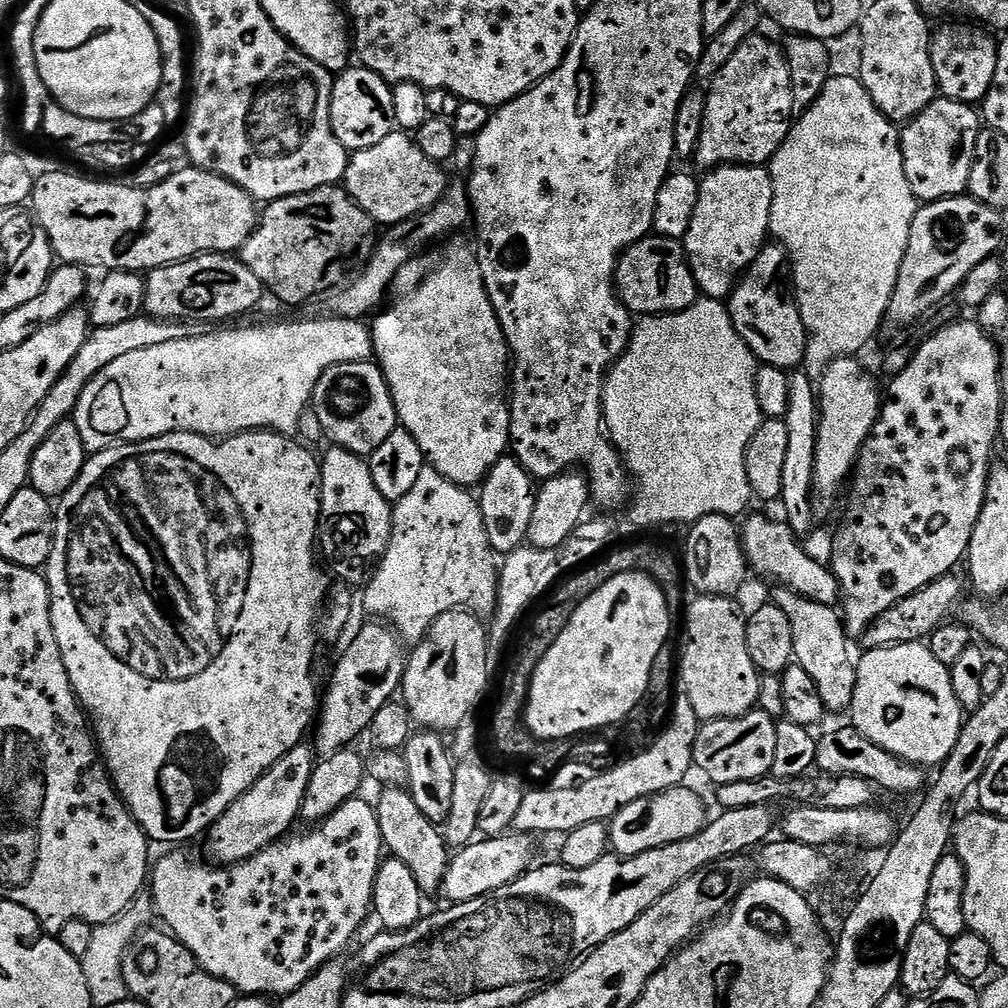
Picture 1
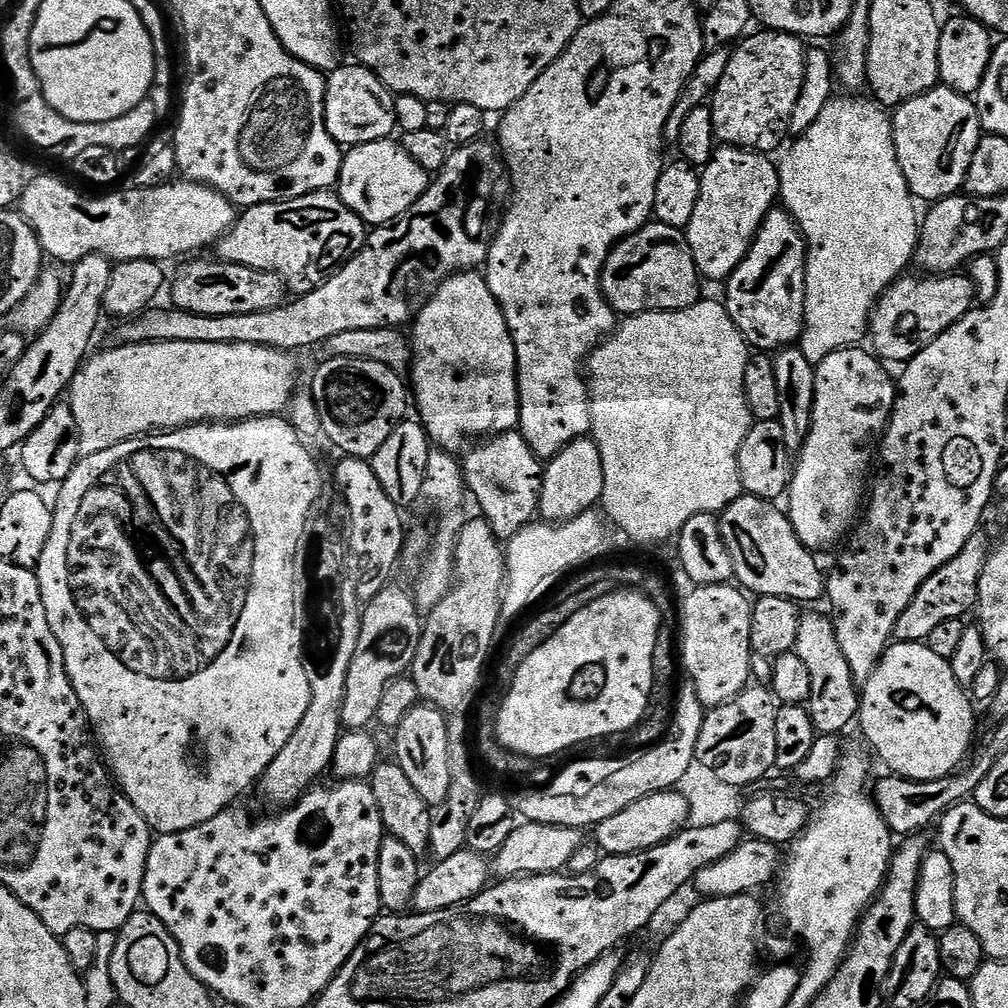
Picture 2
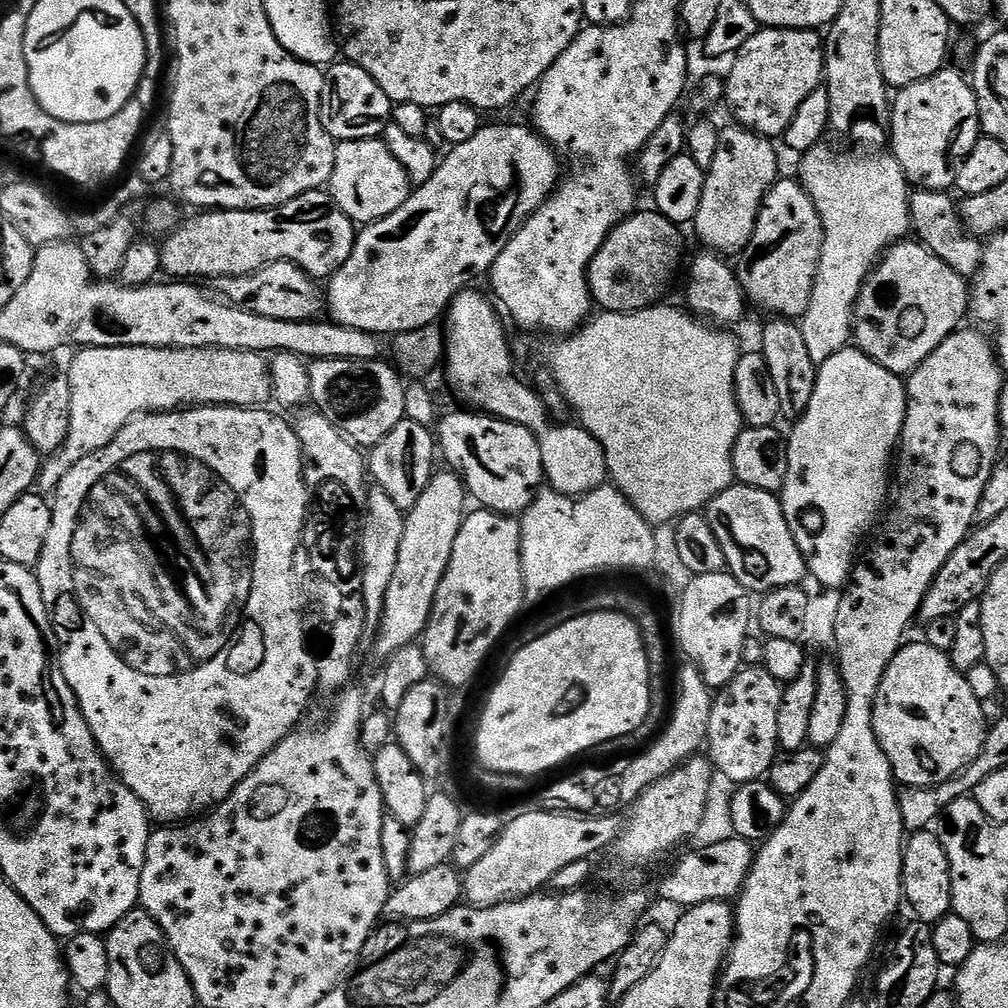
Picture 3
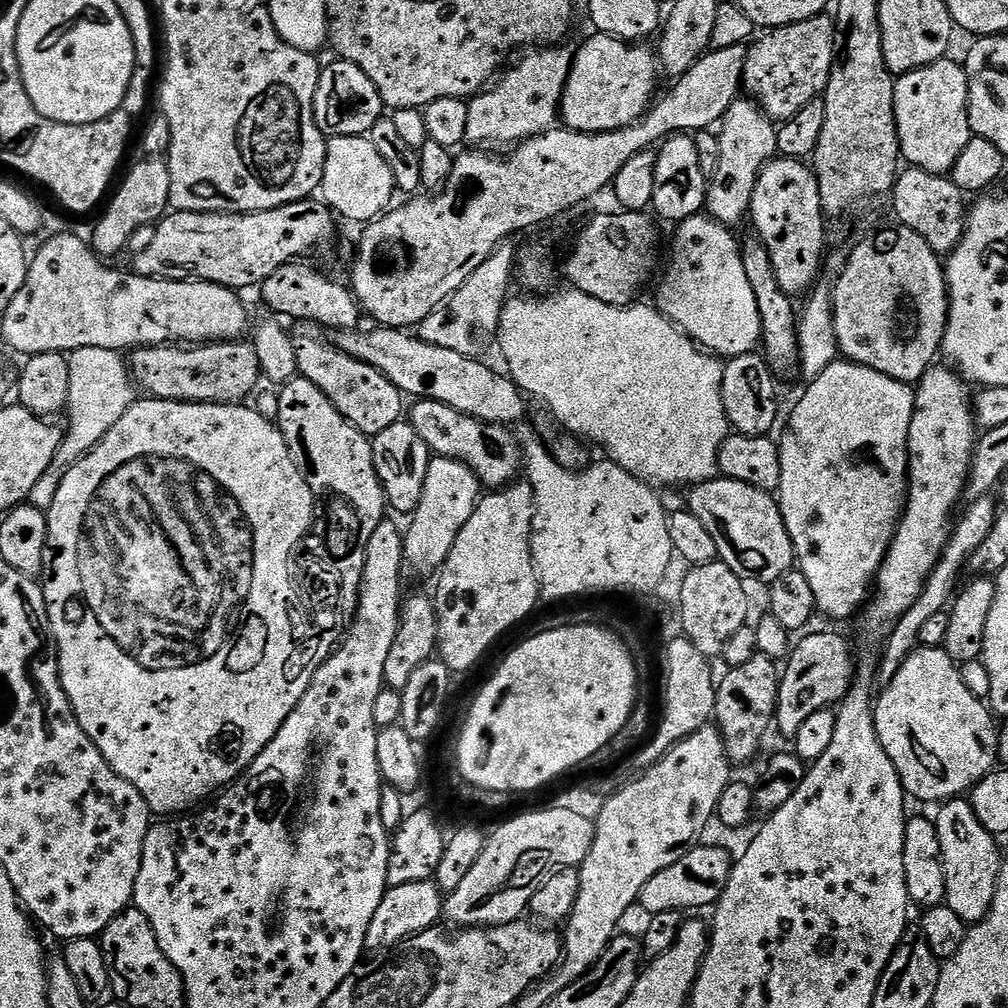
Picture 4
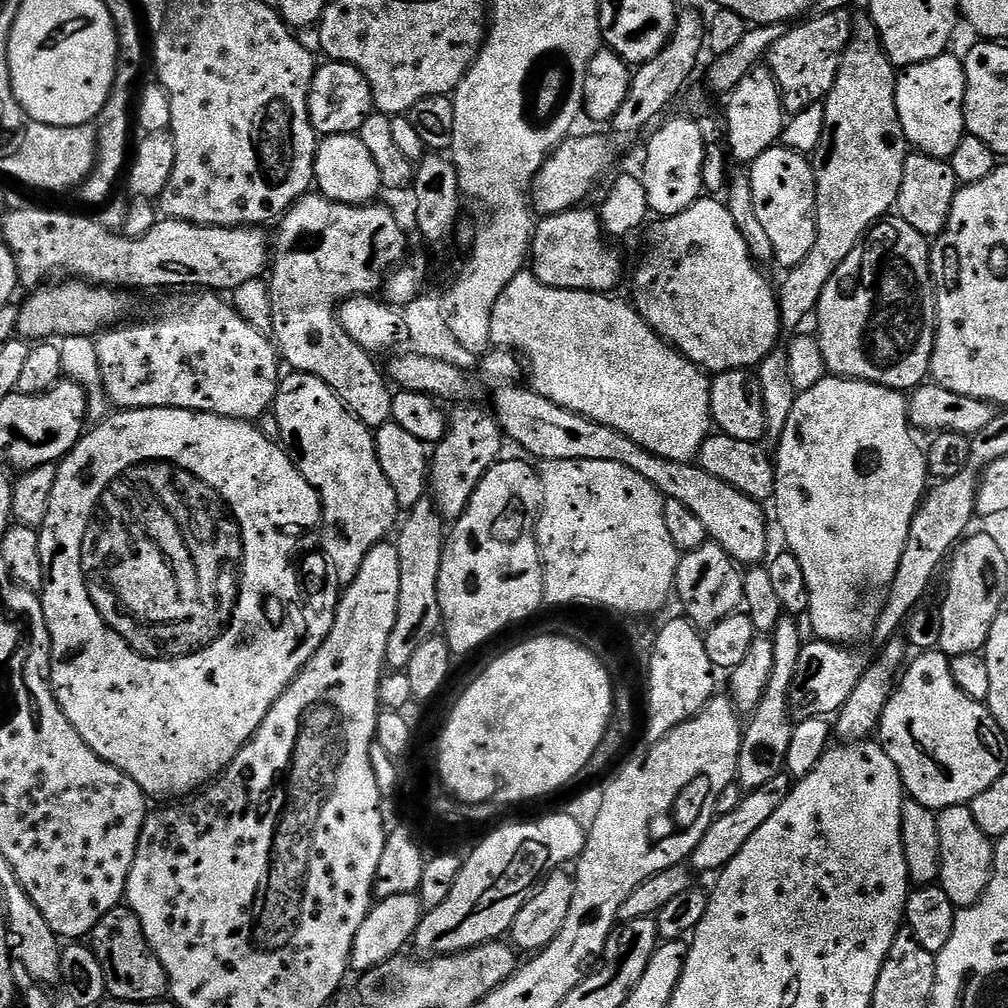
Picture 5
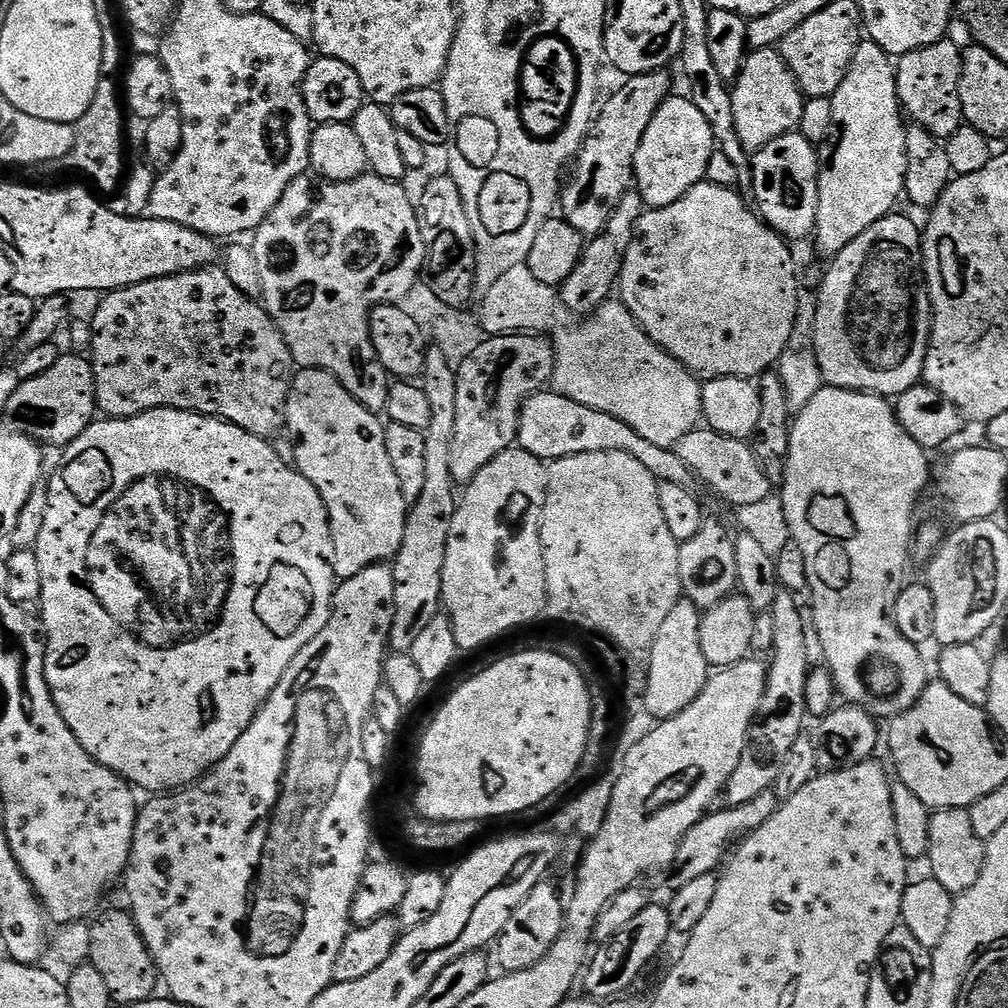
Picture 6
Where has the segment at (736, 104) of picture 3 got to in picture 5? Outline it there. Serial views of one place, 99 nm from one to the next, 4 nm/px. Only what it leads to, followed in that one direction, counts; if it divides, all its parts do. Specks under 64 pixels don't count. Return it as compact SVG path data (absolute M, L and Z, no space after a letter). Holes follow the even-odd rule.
M847 11L813 15L813 20L805 19L800 22L805 24L797 23L789 27L788 32L782 34L782 38L778 38L778 42L774 42L768 51L766 66L772 71L772 76L784 95L784 106L789 113L800 112L806 106L821 103L834 86L838 78L838 66L854 27L854 20L848 15Z

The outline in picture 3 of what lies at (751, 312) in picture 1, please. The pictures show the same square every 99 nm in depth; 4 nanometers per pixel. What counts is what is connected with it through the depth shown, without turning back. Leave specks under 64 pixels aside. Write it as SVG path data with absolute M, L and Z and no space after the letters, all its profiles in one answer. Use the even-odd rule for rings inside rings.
M777 179L776 185L764 199L754 238L738 257L738 275L744 299L749 305L761 308L772 318L799 321L810 306L810 294L818 274L824 231L822 218L799 179Z

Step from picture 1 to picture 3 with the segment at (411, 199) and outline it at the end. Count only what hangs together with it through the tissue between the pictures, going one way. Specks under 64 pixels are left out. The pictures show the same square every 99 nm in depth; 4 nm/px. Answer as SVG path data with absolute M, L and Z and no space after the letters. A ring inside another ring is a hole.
M380 138L337 143L334 170L327 187L334 203L360 226L394 214L394 210L398 210L398 206L402 206L402 202L406 202L408 195L414 191L406 170L400 165L398 158L390 154Z

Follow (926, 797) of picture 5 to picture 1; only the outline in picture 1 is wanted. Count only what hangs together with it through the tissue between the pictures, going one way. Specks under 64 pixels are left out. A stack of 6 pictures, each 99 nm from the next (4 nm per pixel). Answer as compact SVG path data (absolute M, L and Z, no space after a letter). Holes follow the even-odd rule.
M927 643L919 644L899 644L898 646L890 646L889 648L870 648L863 653L864 657L859 657L856 665L856 685L854 686L854 698L850 709L851 727L858 729L866 738L870 738L870 742L874 742L874 746L882 746L882 750L886 750L890 754L894 754L898 758L902 758L911 764L921 766L939 766L950 754L950 750L954 750L954 742L958 742L958 734L962 730L966 719L966 713L961 708L958 698L954 698L954 686L952 685L952 674L949 665L938 662L938 658L934 658L934 654L928 649Z

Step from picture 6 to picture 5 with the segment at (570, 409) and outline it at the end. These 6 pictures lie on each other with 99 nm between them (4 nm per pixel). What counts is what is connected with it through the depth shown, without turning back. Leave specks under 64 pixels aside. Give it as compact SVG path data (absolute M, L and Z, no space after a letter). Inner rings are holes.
M500 386L496 392L494 415L509 441L517 440L529 457L546 460L605 460L630 466L634 474L642 474L646 482L658 489L660 495L690 506L694 515L706 526L709 537L740 566L756 566L767 557L768 520L761 501L751 500L746 494L734 490L726 482L714 478L696 462L681 462L666 458L638 446L634 438L627 437L610 426L599 424L580 413L556 405L550 398L532 391L531 387Z

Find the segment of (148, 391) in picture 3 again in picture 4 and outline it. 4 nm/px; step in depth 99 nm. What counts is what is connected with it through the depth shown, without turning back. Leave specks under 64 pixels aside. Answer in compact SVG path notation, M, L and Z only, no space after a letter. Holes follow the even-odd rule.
M79 348L68 356L70 366L70 398L66 409L68 416L68 432L63 433L58 454L54 454L54 462L46 466L46 474L38 478L38 486L28 495L27 503L36 508L47 510L54 506L54 494L58 494L58 486L62 486L62 478L79 460L107 434L126 414L126 410L137 399L138 389L129 373L125 357L118 352L101 348Z

